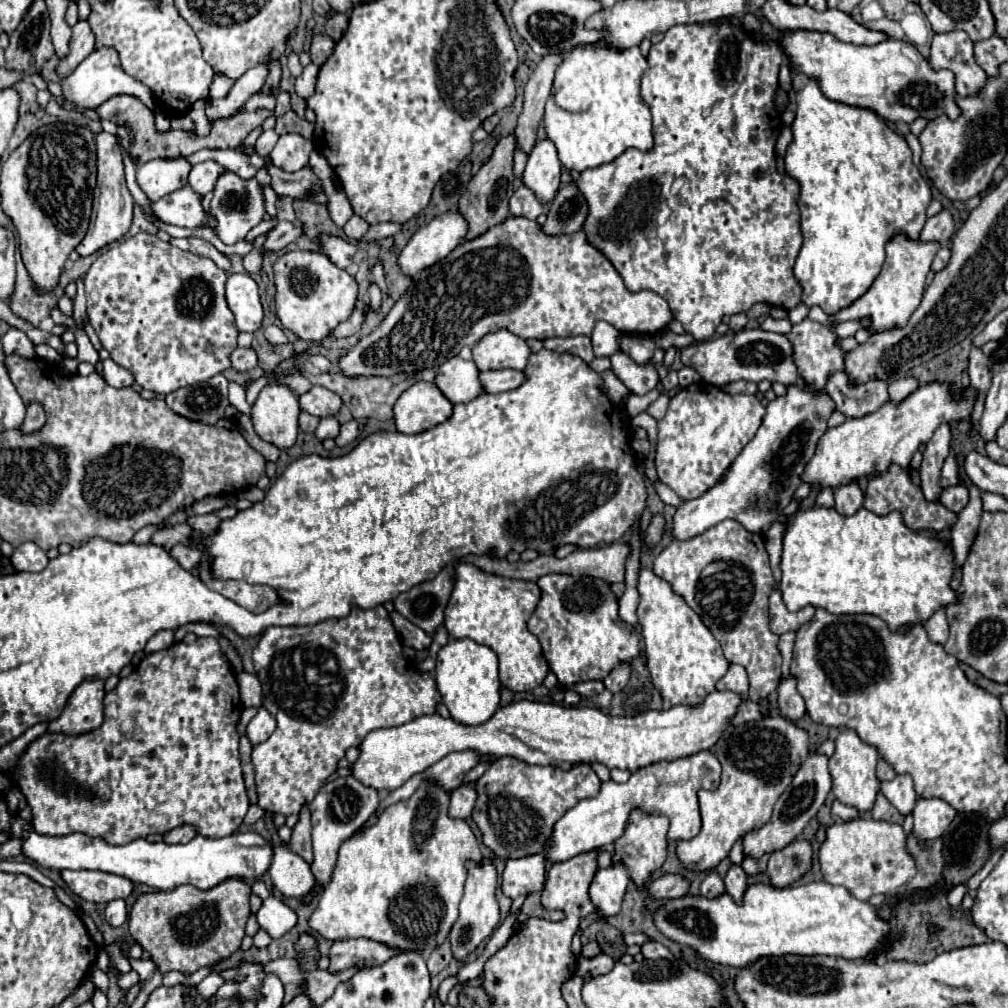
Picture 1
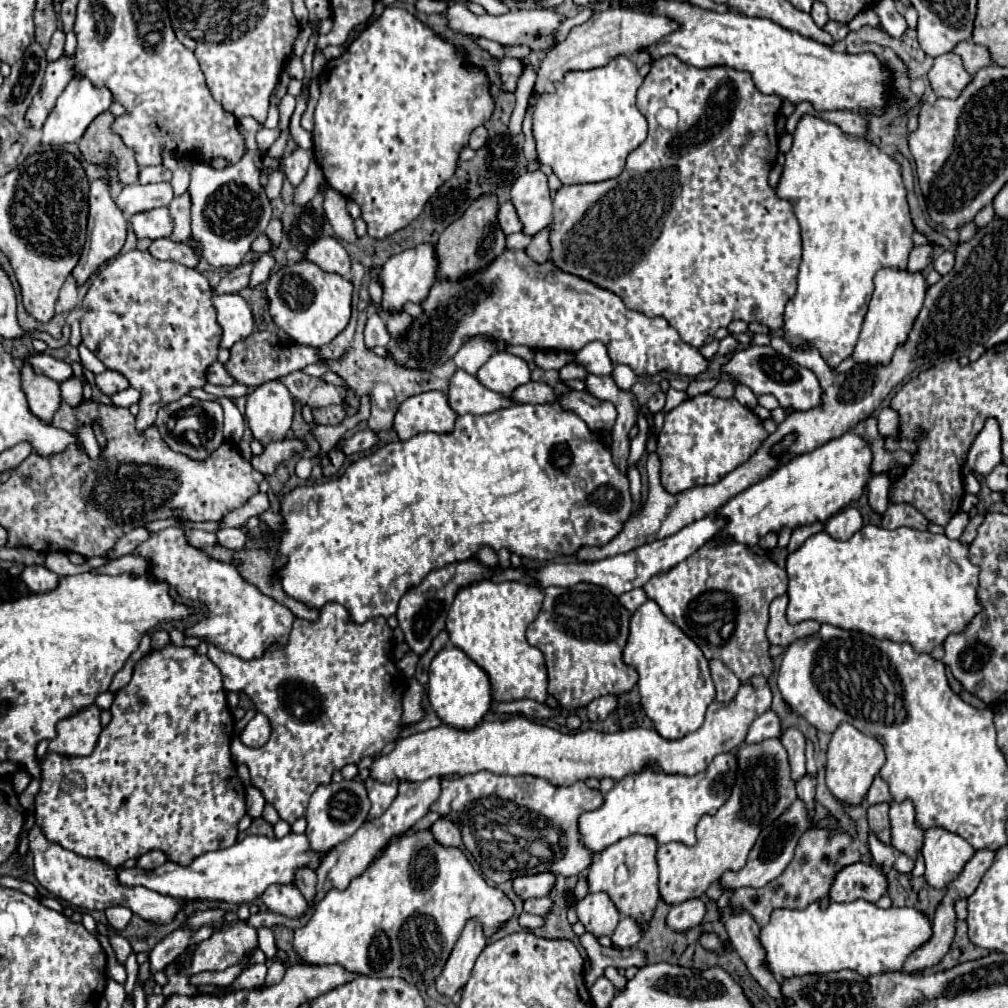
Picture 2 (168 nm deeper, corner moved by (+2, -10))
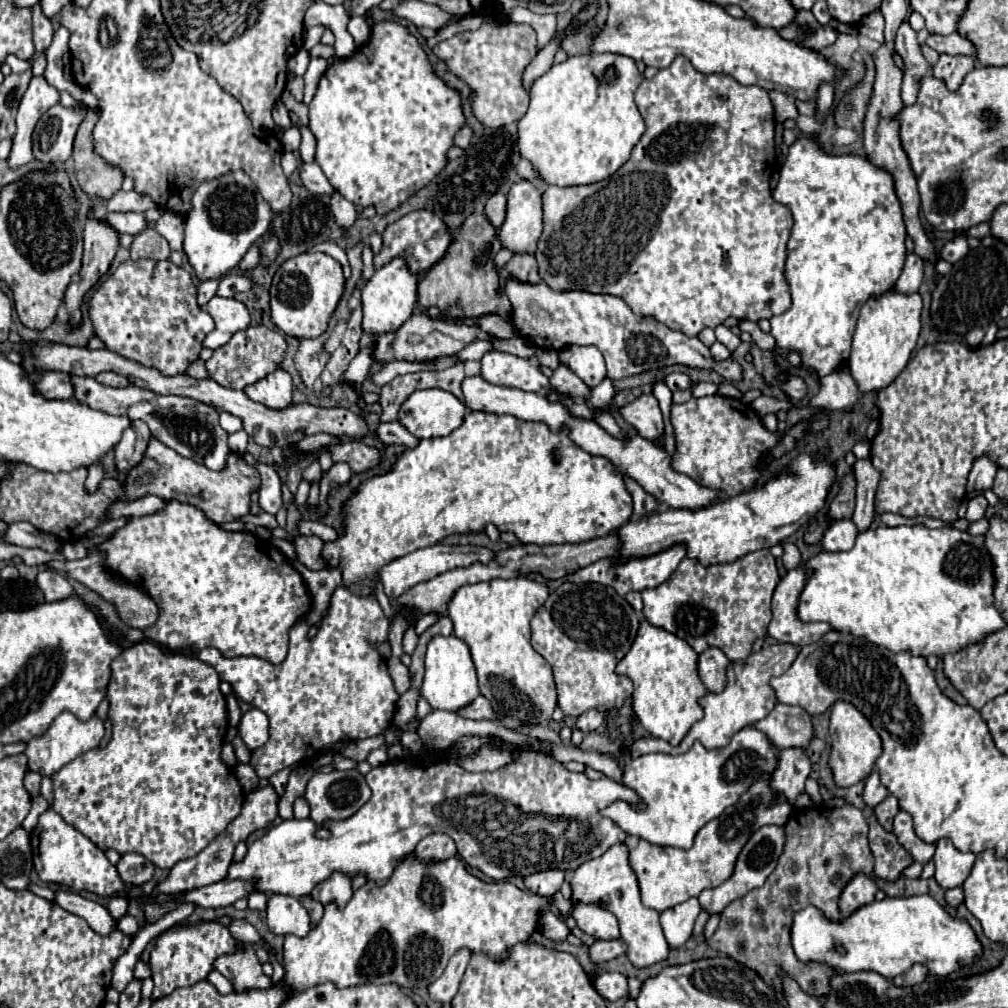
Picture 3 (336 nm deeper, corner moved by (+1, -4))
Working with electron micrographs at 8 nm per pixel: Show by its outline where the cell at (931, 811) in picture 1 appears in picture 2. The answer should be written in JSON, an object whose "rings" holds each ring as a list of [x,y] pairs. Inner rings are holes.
{"rings":[[[931,828],[925,832],[925,844],[921,850],[925,858],[925,880],[937,888],[945,890],[947,884],[959,876],[963,866],[973,858],[975,850],[957,834],[949,834],[941,828]]]}

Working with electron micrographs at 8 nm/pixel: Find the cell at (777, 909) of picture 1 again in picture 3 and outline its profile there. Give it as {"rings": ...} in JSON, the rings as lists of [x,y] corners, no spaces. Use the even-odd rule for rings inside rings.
{"rings":[[[906,896],[906,898],[884,898],[880,902],[864,904],[862,908],[850,912],[850,916],[840,920],[830,920],[822,916],[822,910],[808,906],[794,914],[792,918],[792,948],[796,952],[796,958],[804,964],[818,962],[826,964],[832,970],[844,970],[844,972],[860,972],[860,970],[874,970],[886,978],[894,978],[902,972],[906,972],[914,962],[922,962],[928,966],[930,974],[936,976],[948,976],[950,972],[956,972],[962,966],[970,966],[980,954],[982,946],[976,940],[974,930],[966,920],[952,918],[932,896]],[[838,946],[844,948],[844,954],[838,950]]]}

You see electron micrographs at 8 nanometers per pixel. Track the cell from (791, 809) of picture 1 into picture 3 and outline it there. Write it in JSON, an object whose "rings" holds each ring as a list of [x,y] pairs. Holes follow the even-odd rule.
{"rings":[[[762,826],[760,830],[756,830],[750,840],[746,842],[746,846],[742,848],[740,856],[738,856],[738,862],[736,862],[736,870],[734,874],[724,880],[720,886],[716,888],[708,888],[704,890],[698,900],[700,900],[700,906],[706,908],[710,914],[714,912],[722,912],[724,906],[730,904],[730,900],[736,900],[740,896],[744,896],[746,892],[750,892],[752,888],[758,888],[766,882],[766,878],[770,876],[770,872],[774,872],[776,864],[778,864],[778,858],[780,854],[784,852],[784,844],[786,844],[786,832],[784,832],[784,826]]]}

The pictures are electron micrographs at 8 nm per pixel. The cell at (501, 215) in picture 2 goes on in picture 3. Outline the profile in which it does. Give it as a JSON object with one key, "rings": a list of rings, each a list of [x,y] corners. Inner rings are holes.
{"rings":[[[494,194],[488,202],[486,202],[486,208],[484,208],[484,214],[488,216],[488,220],[500,228],[502,226],[502,220],[506,218],[506,196],[504,194]]]}

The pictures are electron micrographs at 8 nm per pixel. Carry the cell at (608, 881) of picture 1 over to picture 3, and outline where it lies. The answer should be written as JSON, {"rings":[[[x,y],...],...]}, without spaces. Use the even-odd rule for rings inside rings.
{"rings":[[[576,904],[570,910],[570,916],[576,920],[578,928],[596,938],[618,938],[618,920],[616,916],[602,908],[600,904]]]}

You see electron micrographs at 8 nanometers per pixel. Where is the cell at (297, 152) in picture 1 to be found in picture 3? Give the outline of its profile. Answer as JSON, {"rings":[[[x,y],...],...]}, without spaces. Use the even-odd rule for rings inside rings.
{"rings":[[[316,162],[312,164],[302,164],[300,168],[300,178],[302,178],[302,184],[314,192],[314,194],[332,194],[334,188],[332,184],[326,180],[322,168],[318,168]]]}

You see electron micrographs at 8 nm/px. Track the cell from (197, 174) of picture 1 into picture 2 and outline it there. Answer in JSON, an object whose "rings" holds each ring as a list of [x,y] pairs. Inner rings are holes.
{"rings":[[[185,192],[183,196],[177,196],[171,200],[169,204],[169,214],[173,220],[173,232],[171,232],[171,240],[173,242],[187,242],[189,238],[189,230],[191,230],[191,214],[189,214],[189,194]]]}

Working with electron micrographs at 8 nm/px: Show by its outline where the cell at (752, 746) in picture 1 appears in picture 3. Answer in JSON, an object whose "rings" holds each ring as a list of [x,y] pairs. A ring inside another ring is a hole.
{"rings":[[[762,776],[762,780],[756,780],[740,796],[738,804],[726,808],[720,818],[714,818],[698,830],[690,850],[662,848],[658,844],[640,840],[636,848],[630,850],[630,864],[638,876],[644,906],[662,912],[692,896],[698,896],[706,888],[722,884],[732,876],[736,858],[748,838],[766,824],[786,824],[792,810],[792,804],[786,804],[786,800],[774,800],[774,792],[770,792],[770,776]]]}

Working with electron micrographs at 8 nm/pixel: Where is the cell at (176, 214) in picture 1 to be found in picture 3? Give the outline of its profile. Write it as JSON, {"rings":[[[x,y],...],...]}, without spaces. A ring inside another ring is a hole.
{"rings":[[[108,212],[104,220],[120,234],[134,234],[134,236],[144,228],[154,226],[154,222],[146,222],[142,212]]]}

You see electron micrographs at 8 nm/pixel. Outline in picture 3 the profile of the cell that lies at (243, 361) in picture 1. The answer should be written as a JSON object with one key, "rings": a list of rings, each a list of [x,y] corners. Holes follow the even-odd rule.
{"rings":[[[196,360],[190,368],[188,368],[188,372],[186,372],[188,376],[192,376],[192,378],[198,378],[198,380],[204,380],[204,378],[210,378],[210,374],[206,372],[206,362],[204,360]]]}

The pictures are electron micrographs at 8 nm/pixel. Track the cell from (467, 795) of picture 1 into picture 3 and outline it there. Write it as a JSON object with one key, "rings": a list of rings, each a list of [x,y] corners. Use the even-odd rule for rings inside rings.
{"rings":[[[434,832],[418,842],[414,854],[422,860],[444,860],[456,854],[456,844],[454,840],[450,840],[450,836],[442,832]]]}

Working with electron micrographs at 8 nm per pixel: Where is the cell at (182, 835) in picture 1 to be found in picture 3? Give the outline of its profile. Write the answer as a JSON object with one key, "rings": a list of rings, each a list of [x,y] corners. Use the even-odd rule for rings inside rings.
{"rings":[[[124,854],[116,864],[118,874],[124,882],[130,884],[144,884],[154,876],[154,864],[146,860],[142,854]]]}

